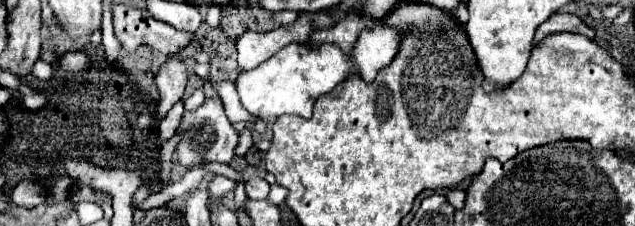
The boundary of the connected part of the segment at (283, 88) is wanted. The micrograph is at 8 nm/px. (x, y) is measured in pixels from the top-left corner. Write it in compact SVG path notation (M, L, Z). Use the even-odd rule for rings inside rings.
M374 25L372 29L362 29L350 51L344 51L336 43L320 43L314 47L286 45L274 57L238 77L236 89L242 99L242 107L262 119L276 119L280 115L300 115L308 119L312 115L314 101L320 95L330 93L350 75L360 75L366 83L372 83L378 71L388 67L396 57L400 49L400 35L402 33L398 33L396 27Z

